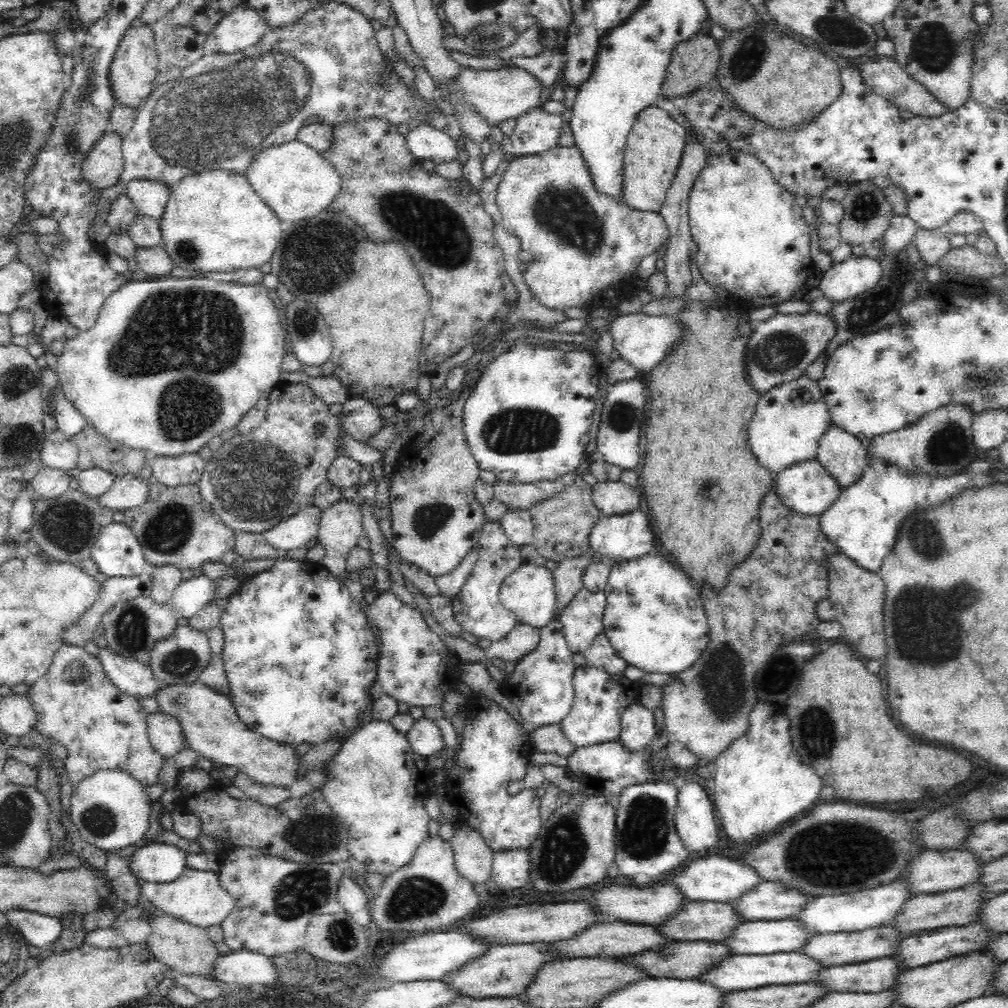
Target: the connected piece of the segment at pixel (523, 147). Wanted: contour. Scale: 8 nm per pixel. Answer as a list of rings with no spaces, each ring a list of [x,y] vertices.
[[[536,108],[517,116],[515,121],[512,134],[502,142],[509,157],[539,155],[558,146],[563,123],[560,115]]]

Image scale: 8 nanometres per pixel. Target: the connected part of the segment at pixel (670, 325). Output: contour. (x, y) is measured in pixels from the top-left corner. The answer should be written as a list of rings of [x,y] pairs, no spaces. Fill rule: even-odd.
[[[640,313],[616,317],[609,325],[609,333],[620,359],[623,358],[640,372],[652,370],[664,358],[668,344],[672,344],[672,340],[680,336],[680,328],[676,328],[676,318],[646,316]]]

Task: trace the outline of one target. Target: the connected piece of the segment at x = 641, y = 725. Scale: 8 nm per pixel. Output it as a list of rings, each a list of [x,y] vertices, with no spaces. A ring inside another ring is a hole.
[[[637,700],[629,704],[621,715],[621,732],[618,741],[630,751],[648,747],[656,736],[656,723],[653,712]]]

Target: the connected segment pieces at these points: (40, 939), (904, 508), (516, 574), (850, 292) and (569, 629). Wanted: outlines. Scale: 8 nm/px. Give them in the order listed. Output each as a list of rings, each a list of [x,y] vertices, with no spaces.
[[[24,909],[8,911],[7,917],[26,942],[38,948],[52,944],[63,932],[63,921],[59,917]]]
[[[869,457],[864,472],[861,472],[852,484],[842,487],[834,504],[819,516],[820,528],[828,540],[834,543],[837,551],[842,551],[860,567],[878,573],[883,561],[895,546],[900,524],[908,515],[915,511],[940,506],[942,502],[958,496],[962,490],[974,488],[972,484],[974,476],[990,476],[990,474],[992,474],[990,462],[984,462],[984,458],[973,460],[957,473],[934,477],[916,471],[908,473],[888,461]]]
[[[537,559],[525,562],[505,576],[499,588],[499,601],[512,612],[518,623],[542,628],[553,620],[553,610],[557,607],[557,590],[551,570]]]
[[[852,254],[824,272],[817,288],[833,304],[842,303],[874,288],[881,276],[881,264],[874,257]]]
[[[583,586],[576,596],[564,606],[564,610],[561,610],[558,622],[562,625],[568,648],[573,654],[584,654],[586,649],[592,645],[594,638],[604,632],[603,612],[606,603],[604,592],[596,592]]]

